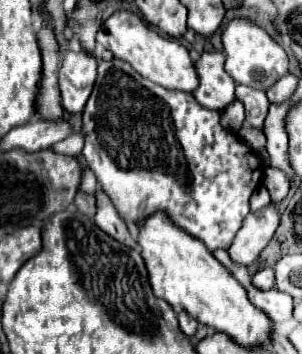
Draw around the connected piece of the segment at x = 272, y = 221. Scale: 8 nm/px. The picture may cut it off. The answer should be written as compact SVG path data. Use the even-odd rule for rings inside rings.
M275 204L265 206L261 212L249 214L237 232L233 244L229 246L229 256L235 264L249 266L253 264L263 248L271 242L275 228L279 226L279 214Z

